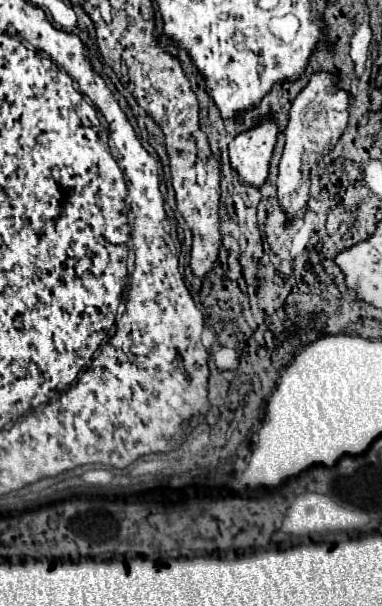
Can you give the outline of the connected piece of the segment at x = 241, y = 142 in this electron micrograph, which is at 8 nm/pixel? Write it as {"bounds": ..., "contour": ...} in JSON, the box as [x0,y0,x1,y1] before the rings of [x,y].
{"bounds":[229,118,277,188],"contour":[[[263,118],[259,126],[233,138],[229,144],[229,158],[241,184],[261,188],[267,182],[277,132],[277,124],[271,118]]]}

